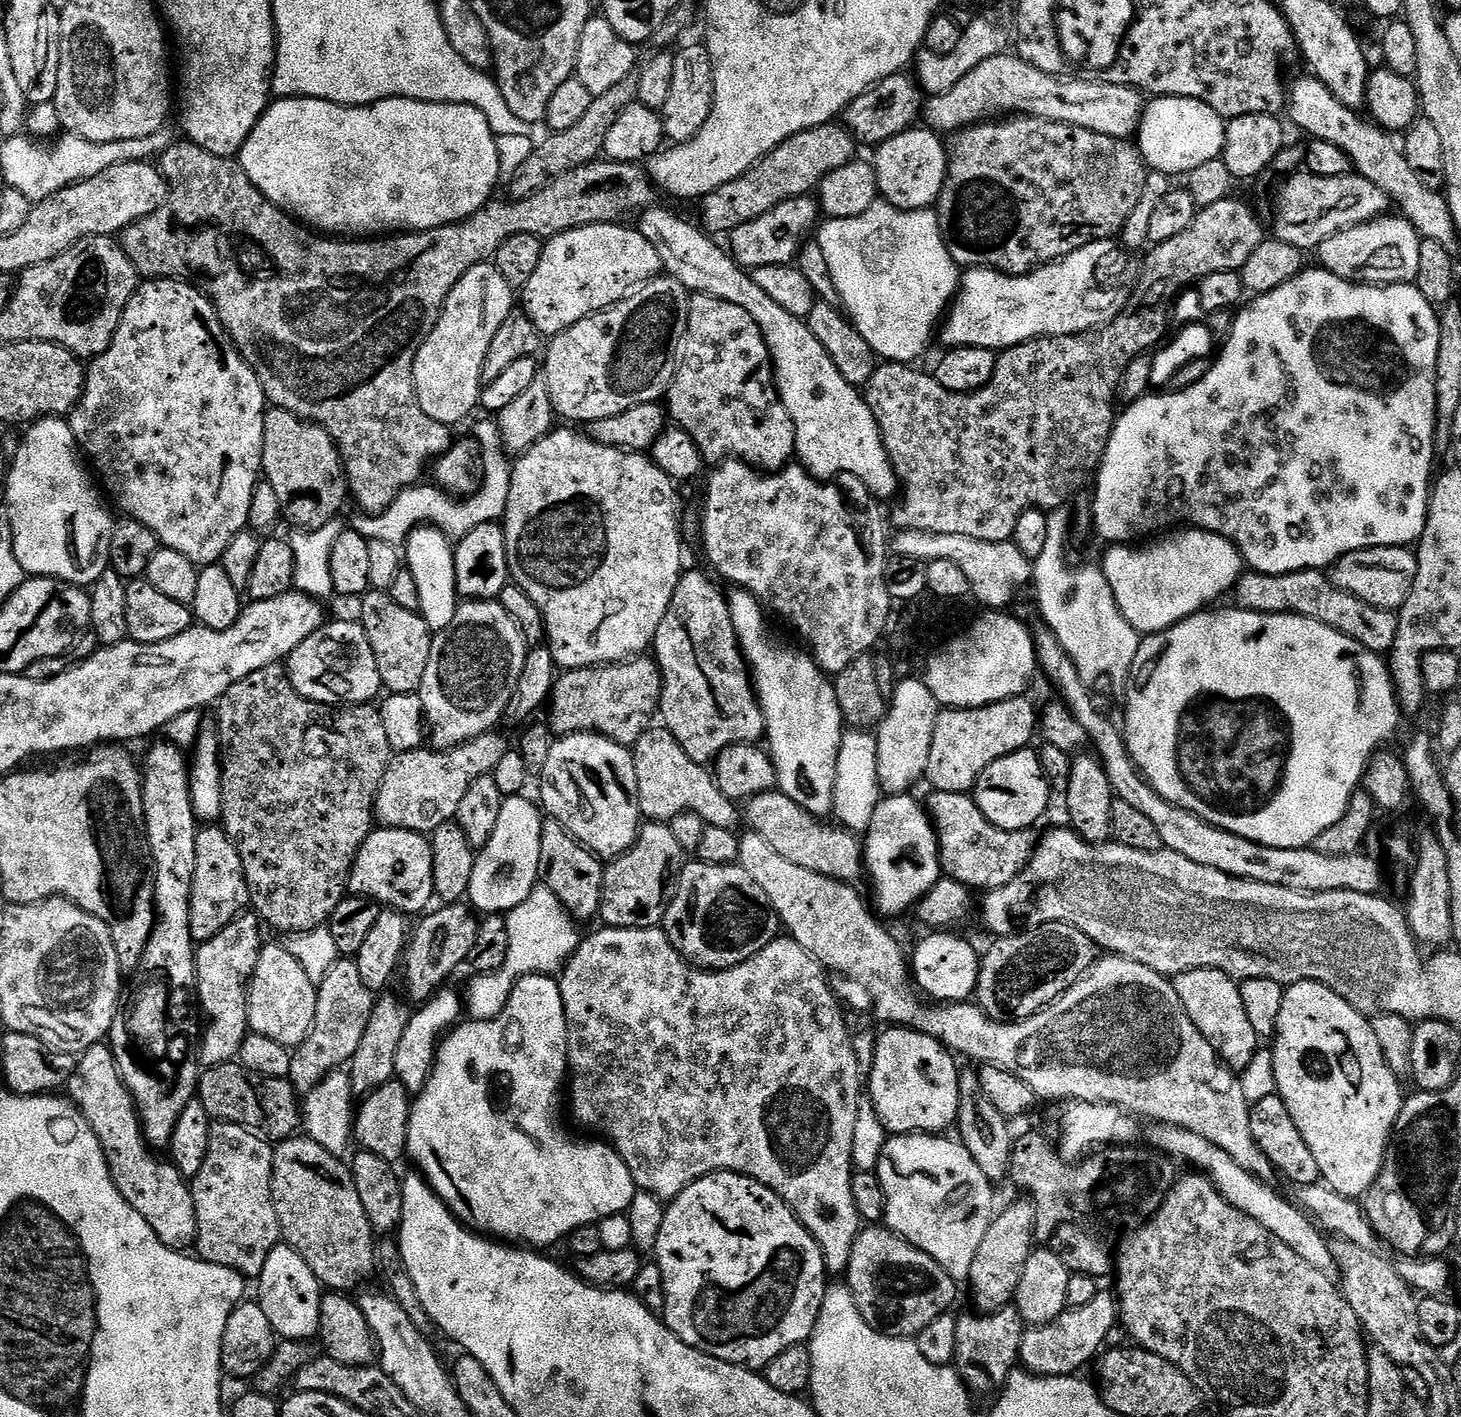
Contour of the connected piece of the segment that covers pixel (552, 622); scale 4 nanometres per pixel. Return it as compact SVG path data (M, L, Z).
M560 426L543 436L515 461L510 482L510 498L506 502L502 527L506 538L506 554L511 583L519 586L542 610L546 647L554 654L557 669L595 668L602 664L627 662L653 647L658 626L666 618L666 610L674 598L684 564L684 540L680 537L680 492L677 481L671 480L647 455L626 452L594 442L583 431L571 432L571 427Z

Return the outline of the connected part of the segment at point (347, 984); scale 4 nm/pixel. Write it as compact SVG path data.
M352 958L338 959L318 985L317 992L315 1024L311 1034L292 1052L290 1074L286 1077L300 1094L314 1090L314 1086L326 1079L329 1072L343 1069L354 1058L354 1050L358 1050L362 1042L376 1001Z

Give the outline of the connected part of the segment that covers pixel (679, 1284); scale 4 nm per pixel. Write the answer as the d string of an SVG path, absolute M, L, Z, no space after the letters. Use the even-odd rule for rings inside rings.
M711 1172L709 1176L686 1186L686 1190L679 1192L675 1200L665 1207L662 1230L658 1230L658 1242L654 1249L654 1263L661 1270L664 1283L665 1308L662 1319L669 1330L691 1348L697 1348L700 1352L727 1364L737 1364L740 1368L763 1370L771 1360L778 1358L778 1354L782 1354L782 1350L795 1344L804 1344L811 1337L818 1322L818 1314L822 1310L826 1269L818 1242L814 1242L814 1238L804 1229L800 1219L786 1206L786 1202L782 1202L782 1198L778 1198L778 1194L774 1194L774 1190L736 1172Z

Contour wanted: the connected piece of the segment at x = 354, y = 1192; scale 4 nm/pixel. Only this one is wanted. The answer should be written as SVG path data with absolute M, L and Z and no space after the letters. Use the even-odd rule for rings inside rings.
M289 1138L279 1141L275 1145L272 1157L272 1201L274 1210L278 1214L280 1234L283 1243L300 1255L314 1270L325 1289L335 1290L341 1294L347 1293L348 1288L359 1289L363 1280L372 1276L372 1271L377 1271L378 1256L376 1260L377 1237L372 1231L370 1222L366 1218L366 1210L362 1210L362 1198L358 1198L358 1190L354 1186L354 1178L349 1165L344 1164L339 1155L327 1152L318 1142L307 1138Z

